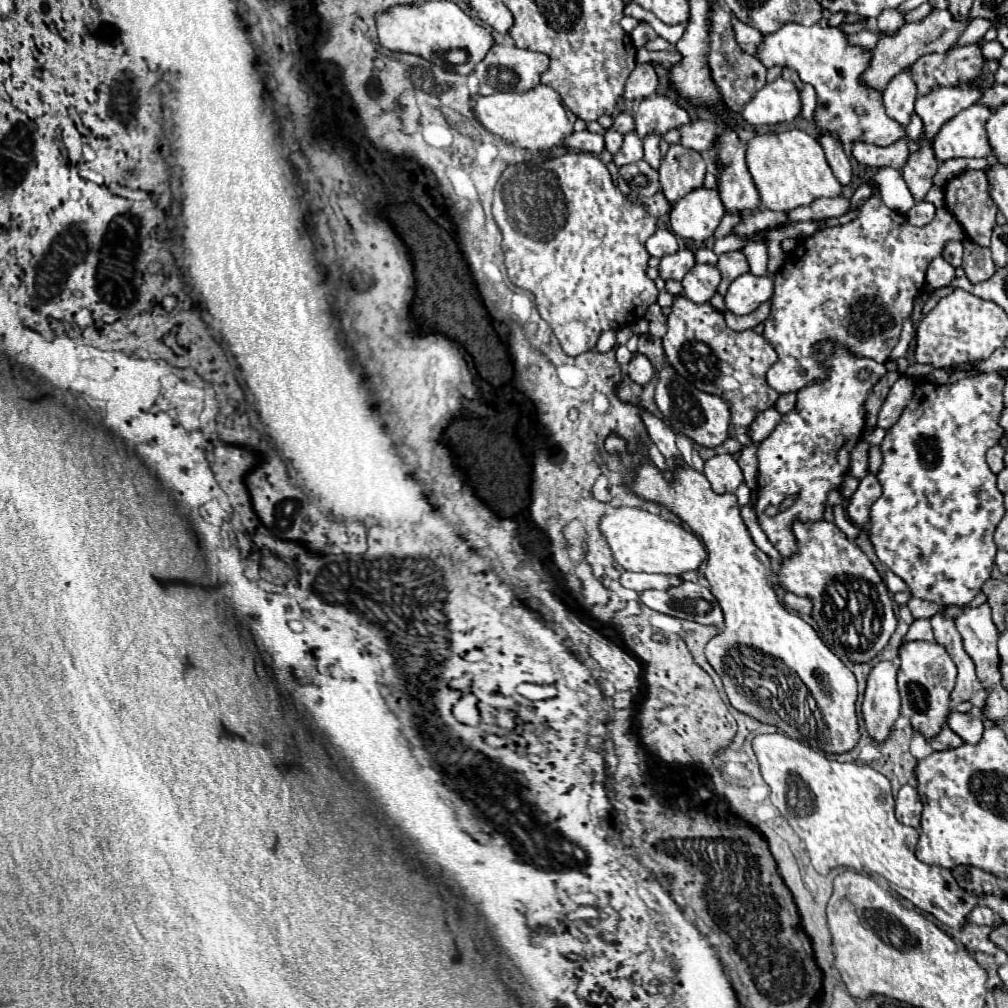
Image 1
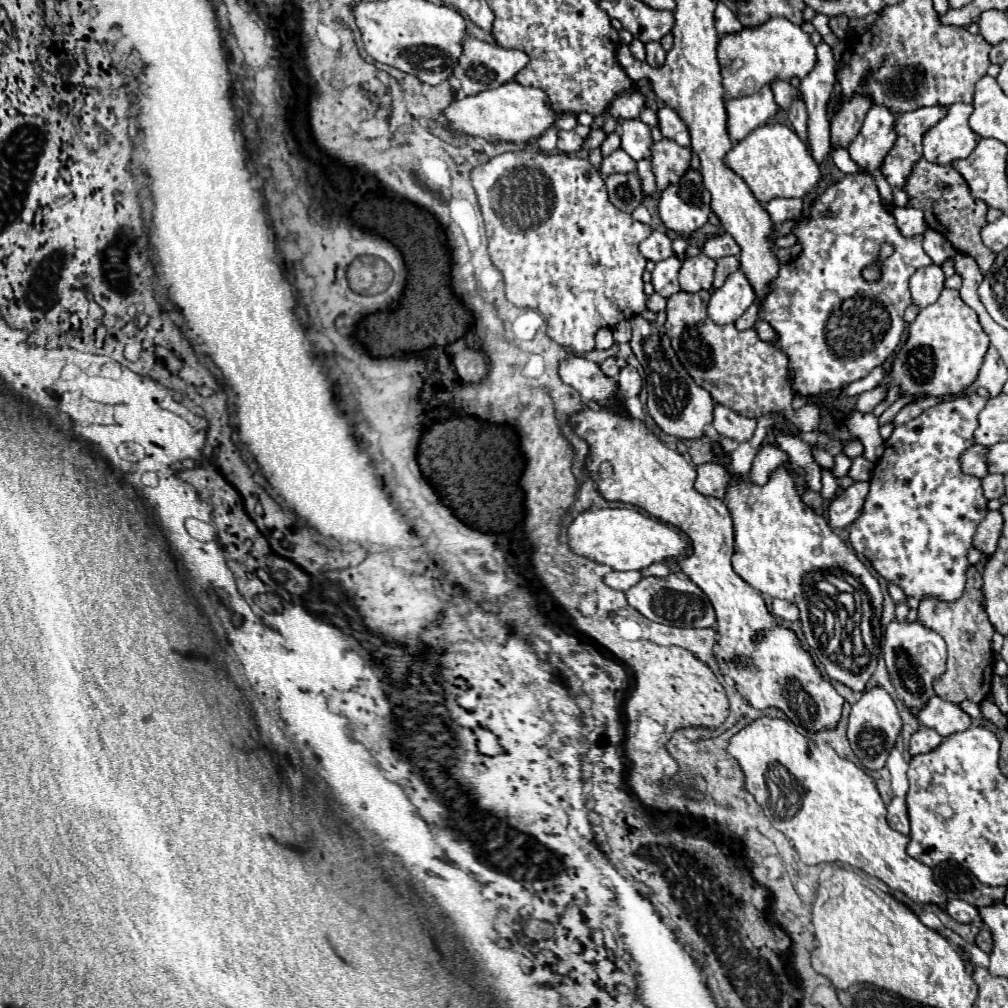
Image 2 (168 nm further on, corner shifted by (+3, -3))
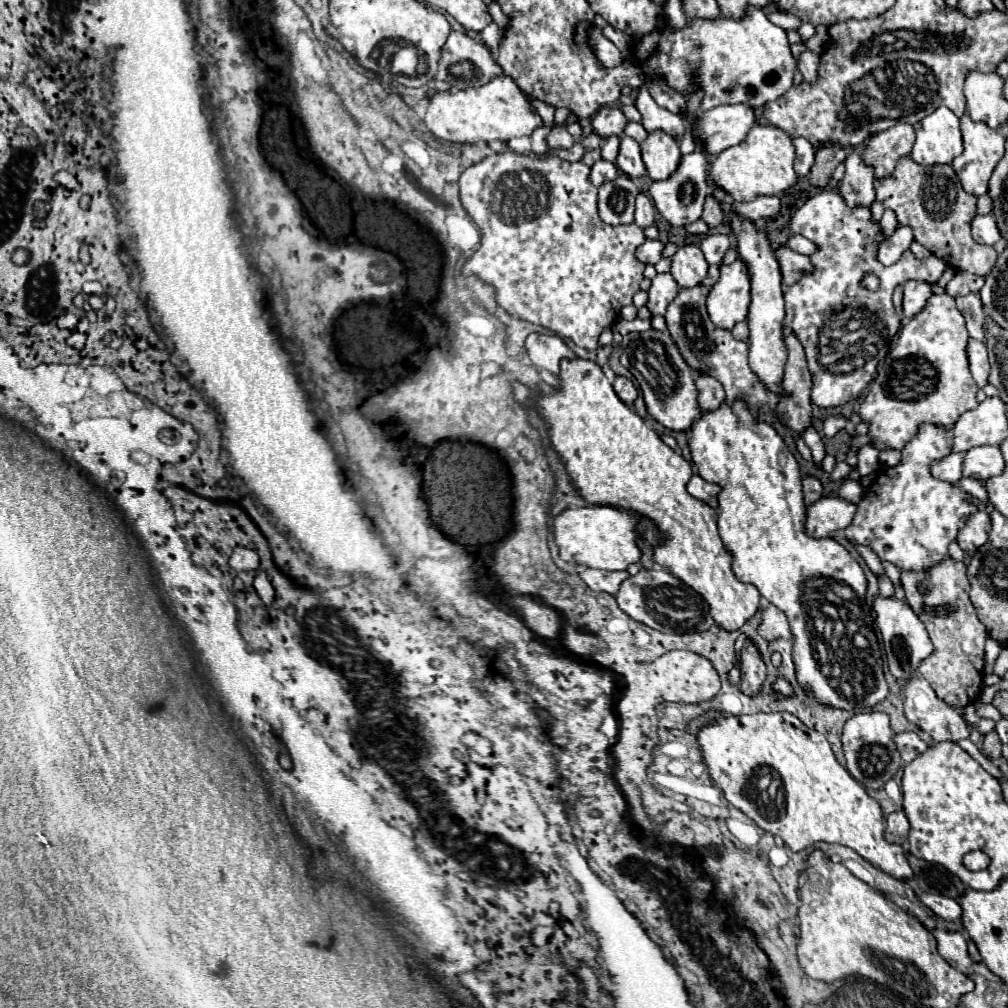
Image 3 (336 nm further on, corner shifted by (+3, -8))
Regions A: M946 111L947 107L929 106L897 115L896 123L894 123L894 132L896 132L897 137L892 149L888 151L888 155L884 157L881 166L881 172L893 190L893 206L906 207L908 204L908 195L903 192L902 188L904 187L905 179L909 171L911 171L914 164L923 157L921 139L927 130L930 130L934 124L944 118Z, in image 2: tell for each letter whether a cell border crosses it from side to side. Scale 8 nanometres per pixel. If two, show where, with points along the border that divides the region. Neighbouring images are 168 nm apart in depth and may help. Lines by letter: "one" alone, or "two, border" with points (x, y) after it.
A: one

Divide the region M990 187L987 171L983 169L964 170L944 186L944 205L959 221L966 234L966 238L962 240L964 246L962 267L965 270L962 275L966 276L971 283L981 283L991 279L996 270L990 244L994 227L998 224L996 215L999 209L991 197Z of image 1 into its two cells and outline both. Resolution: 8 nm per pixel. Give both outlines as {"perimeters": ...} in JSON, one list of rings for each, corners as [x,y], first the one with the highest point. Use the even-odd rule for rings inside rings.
{"perimeters":[[[[983,169],[964,170],[944,186],[944,205],[959,221],[959,224],[964,229],[966,238],[985,248],[990,248],[992,233],[994,227],[998,224],[996,215],[999,212],[997,204],[991,197],[990,187],[991,182],[987,171]]],[[[965,238],[962,267],[965,270],[962,275],[966,276],[971,283],[981,283],[991,279],[995,274],[996,265],[992,260],[990,248],[980,247],[977,243]]]]}

